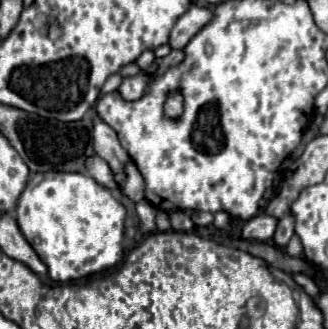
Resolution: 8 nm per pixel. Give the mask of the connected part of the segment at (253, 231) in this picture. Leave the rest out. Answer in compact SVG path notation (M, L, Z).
M261 213L261 215L255 215L253 219L249 219L243 227L241 227L241 237L251 241L251 239L259 239L259 241L269 241L273 237L273 231L275 231L275 225L277 225L277 219Z

